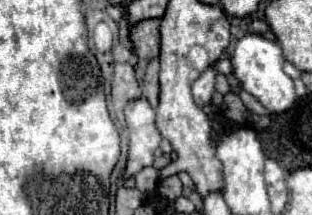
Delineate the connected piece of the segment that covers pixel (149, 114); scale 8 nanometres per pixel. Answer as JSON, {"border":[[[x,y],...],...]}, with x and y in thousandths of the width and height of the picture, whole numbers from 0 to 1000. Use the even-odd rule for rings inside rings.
{"border":[[[471,456],[420,465],[401,493],[401,558],[413,595],[413,744],[401,819],[433,819],[452,781],[490,772],[490,716],[510,688],[516,623],[497,595],[497,521]]]}

